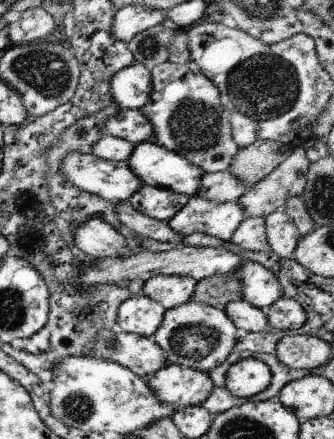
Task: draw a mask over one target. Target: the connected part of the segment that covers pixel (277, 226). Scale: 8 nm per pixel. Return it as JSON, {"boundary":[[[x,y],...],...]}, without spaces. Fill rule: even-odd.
{"boundary":[[[280,209],[265,218],[267,244],[280,258],[293,256],[297,242],[301,237],[293,220]]]}

